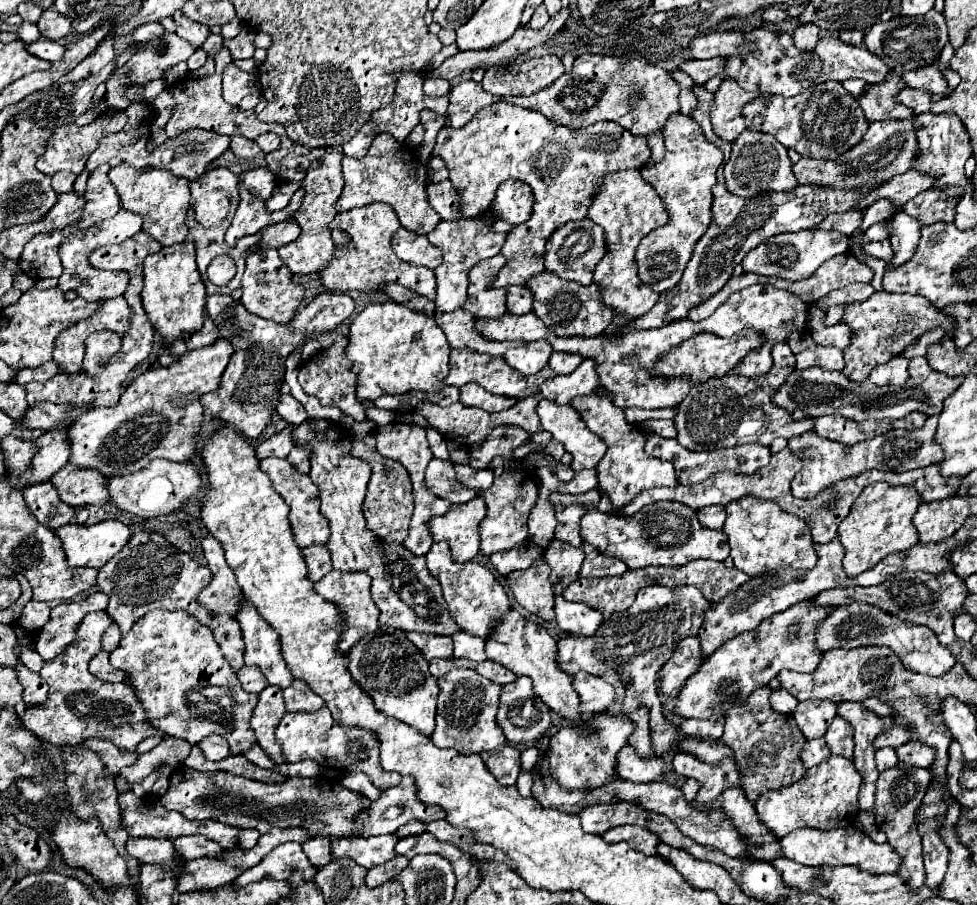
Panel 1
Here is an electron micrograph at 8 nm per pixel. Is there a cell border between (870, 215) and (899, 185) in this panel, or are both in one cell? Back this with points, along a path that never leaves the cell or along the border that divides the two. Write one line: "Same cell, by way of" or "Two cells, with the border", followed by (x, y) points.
Two cells, with the border (864, 210), (868, 206), (871, 206), (875, 201), (882, 200), (882, 198), (888, 198), (888, 200), (891, 200), (892, 204), (902, 206)

